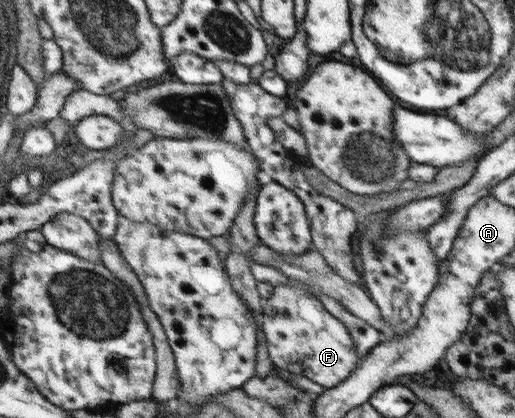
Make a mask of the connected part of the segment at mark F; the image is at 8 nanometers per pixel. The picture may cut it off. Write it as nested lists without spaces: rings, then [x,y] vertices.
[[[275,286],[273,296],[264,302],[260,316],[268,353],[277,368],[309,378],[327,389],[338,387],[356,370],[357,358],[349,328],[329,312],[312,292],[293,286]]]

